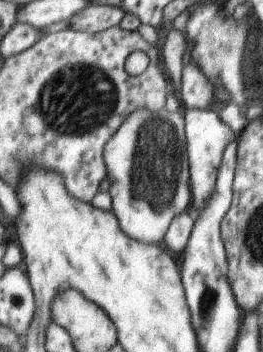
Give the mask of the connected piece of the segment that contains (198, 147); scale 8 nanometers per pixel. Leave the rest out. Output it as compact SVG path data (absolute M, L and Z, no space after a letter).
M189 109L184 117L184 131L187 141L187 154L191 167L193 212L199 212L209 204L209 198L216 192L216 180L224 160L224 150L236 141L235 132L221 120L217 111Z

